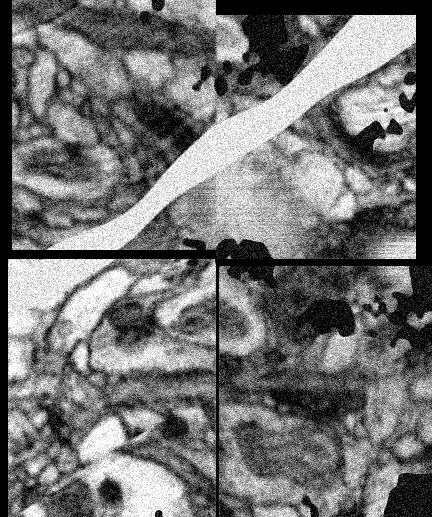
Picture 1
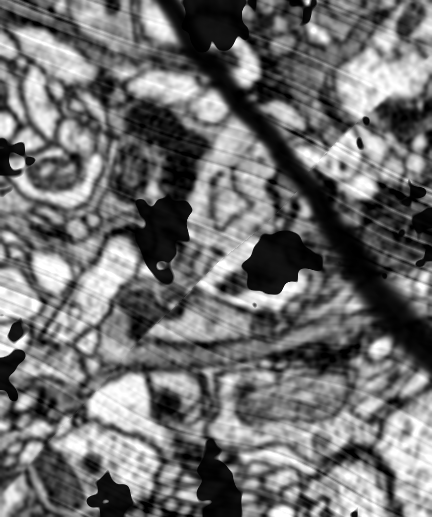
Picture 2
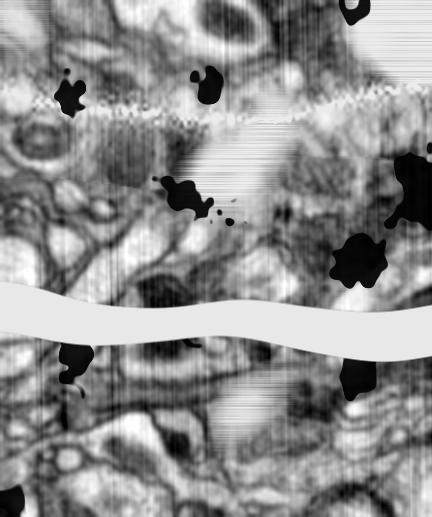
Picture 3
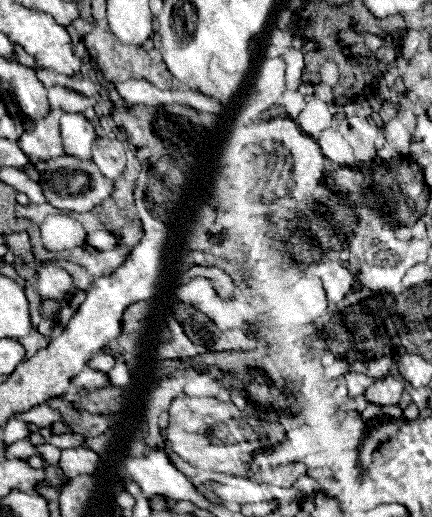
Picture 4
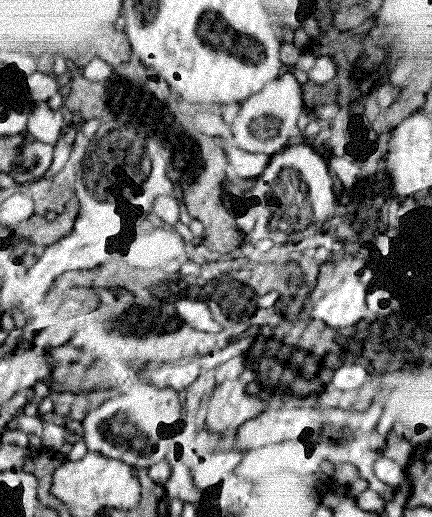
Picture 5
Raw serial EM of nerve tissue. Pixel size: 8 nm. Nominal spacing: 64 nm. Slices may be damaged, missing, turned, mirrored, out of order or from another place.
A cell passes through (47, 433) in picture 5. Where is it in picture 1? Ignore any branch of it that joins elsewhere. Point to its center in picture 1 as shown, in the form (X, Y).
(51, 475)

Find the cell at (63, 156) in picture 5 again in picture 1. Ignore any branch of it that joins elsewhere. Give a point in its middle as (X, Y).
(71, 128)

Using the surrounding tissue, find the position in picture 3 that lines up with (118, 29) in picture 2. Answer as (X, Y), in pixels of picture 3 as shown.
(90, 8)

